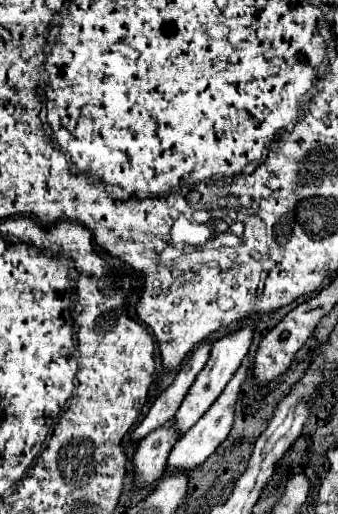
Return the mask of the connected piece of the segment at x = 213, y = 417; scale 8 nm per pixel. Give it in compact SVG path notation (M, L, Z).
M248 358L242 362L240 370L234 374L234 378L228 382L224 394L220 394L220 398L212 404L212 408L204 414L204 418L200 418L186 434L182 434L176 444L172 446L170 454L168 454L168 464L166 468L170 470L192 470L196 466L200 466L202 462L208 460L208 456L224 442L224 438L228 436L230 428L232 428L232 420L234 420L234 404L236 404L236 396L240 392L240 386L244 382L244 378L248 376Z

